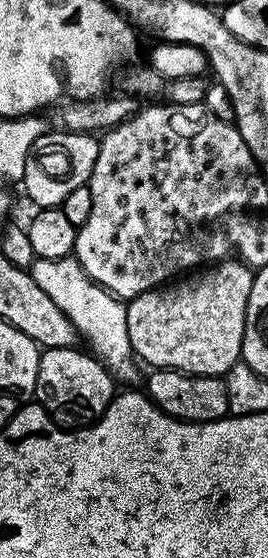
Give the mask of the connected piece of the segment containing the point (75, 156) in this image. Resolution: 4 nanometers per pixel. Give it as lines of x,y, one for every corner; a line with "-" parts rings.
51,130
36,138
28,150
27,165
20,181
26,187
26,196
35,209
56,208
72,190
80,190
90,183
90,175
96,166
96,154
100,143
97,135
88,132

